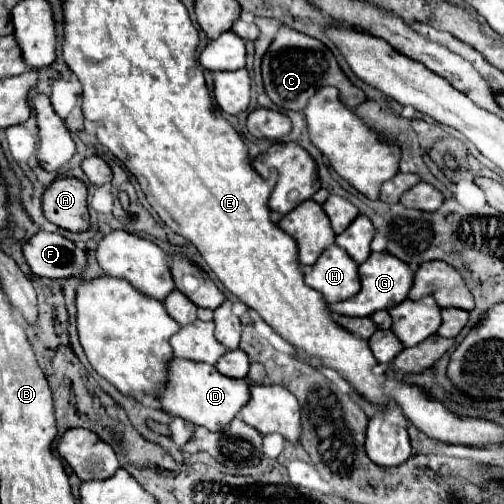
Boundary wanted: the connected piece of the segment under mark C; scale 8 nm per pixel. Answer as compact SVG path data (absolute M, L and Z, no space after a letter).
M280 28L262 58L262 80L268 98L278 106L278 110L302 110L308 98L314 96L320 86L334 86L340 92L340 100L354 108L364 102L364 92L356 88L340 70L334 54L320 42L300 32L292 32L292 28Z

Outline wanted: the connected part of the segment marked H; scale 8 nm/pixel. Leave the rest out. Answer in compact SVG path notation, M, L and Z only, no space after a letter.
M336 244L328 246L316 264L306 272L304 282L318 290L328 304L342 302L360 292L358 266L344 256L344 250Z

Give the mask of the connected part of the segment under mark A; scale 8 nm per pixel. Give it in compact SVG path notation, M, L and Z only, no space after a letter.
M56 178L42 196L44 216L70 232L86 232L90 226L86 208L86 184L78 178Z

